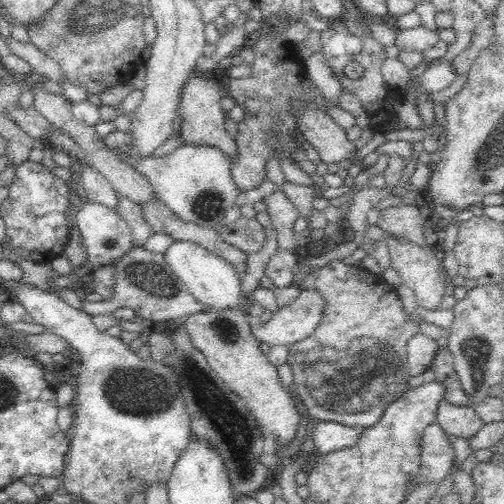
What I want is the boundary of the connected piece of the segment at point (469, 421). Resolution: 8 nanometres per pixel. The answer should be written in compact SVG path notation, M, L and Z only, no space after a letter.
M446 396L438 404L436 424L442 426L450 434L462 434L462 438L476 434L476 430L480 430L484 426L482 420L476 416L474 408L454 406L446 400Z

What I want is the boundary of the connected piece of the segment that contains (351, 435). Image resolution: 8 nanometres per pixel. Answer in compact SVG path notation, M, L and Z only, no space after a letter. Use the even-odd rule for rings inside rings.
M314 420L314 422L316 424L312 426L310 436L318 454L350 446L352 442L356 442L362 430L360 426L344 426L340 422L330 422L330 420Z

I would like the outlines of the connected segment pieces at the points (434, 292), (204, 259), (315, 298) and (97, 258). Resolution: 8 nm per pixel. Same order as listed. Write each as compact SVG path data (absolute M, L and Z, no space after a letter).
M388 236L388 248L392 254L392 266L394 266L394 270L398 270L402 284L406 284L416 294L418 308L436 312L446 298L446 282L448 282L448 276L442 268L442 260L440 260L438 250L424 250L422 246L394 240L390 236Z
M178 240L170 246L170 250L164 256L174 276L186 286L186 290L190 290L192 298L206 310L226 312L244 306L246 292L242 292L242 276L240 272L236 272L232 264L228 264L228 260L222 260L222 256L212 254L210 250L194 242L178 242Z
M316 290L302 292L300 298L296 298L290 306L278 310L268 322L260 324L260 318L250 318L250 334L254 336L256 342L268 344L270 348L296 344L296 342L308 338L316 330L316 326L322 322L322 308L324 308L324 300L320 298L320 294Z
M82 196L82 206L76 210L76 228L82 234L82 244L86 248L86 264L90 270L98 270L102 266L118 262L122 256L134 250L132 238L130 238L130 228L128 224L118 216L116 210L94 202L90 198Z

